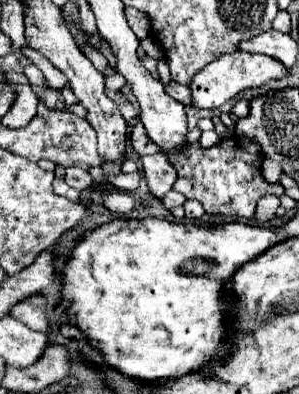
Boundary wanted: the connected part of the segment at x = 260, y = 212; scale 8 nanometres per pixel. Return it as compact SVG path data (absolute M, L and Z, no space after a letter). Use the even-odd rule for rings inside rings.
M267 195L267 197L259 199L253 217L255 217L257 221L261 221L261 223L267 223L267 221L271 221L271 219L275 217L277 207L279 207L279 199L277 199L275 195Z

